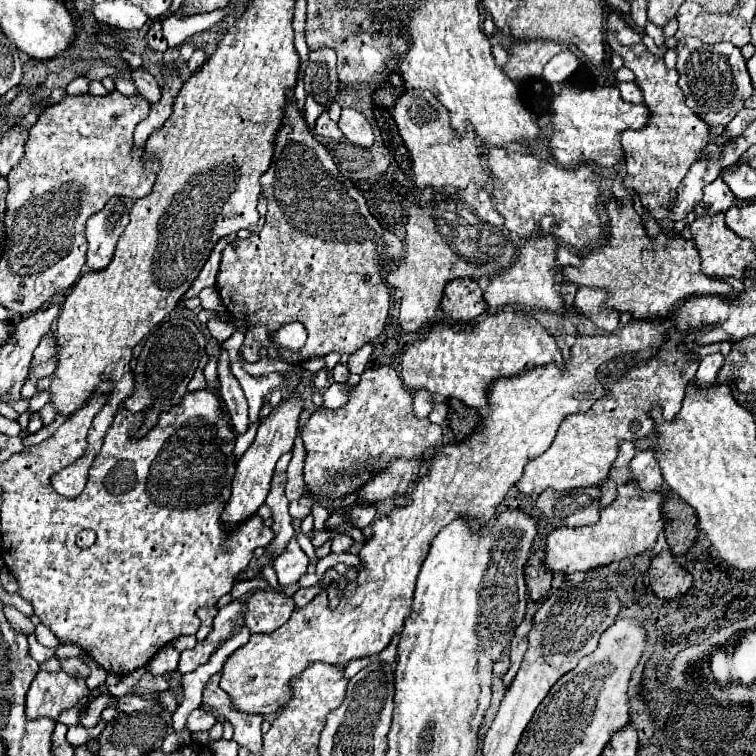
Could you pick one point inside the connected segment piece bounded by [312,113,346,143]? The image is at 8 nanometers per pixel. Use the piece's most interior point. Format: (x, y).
(326, 128)

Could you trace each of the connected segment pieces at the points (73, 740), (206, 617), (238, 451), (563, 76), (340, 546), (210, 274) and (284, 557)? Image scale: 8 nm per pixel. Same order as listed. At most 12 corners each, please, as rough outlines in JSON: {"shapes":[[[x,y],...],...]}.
{"shapes":[[[102,723],[94,729],[68,727],[70,745],[86,745],[102,733]],[[218,607],[198,609],[200,629],[196,639],[202,639],[210,633]],[[250,425],[244,435],[236,437],[236,461],[252,445],[256,427]],[[570,51],[558,53],[546,63],[548,83],[566,81],[580,61]],[[340,533],[332,539],[334,553],[348,551],[352,541]],[[235,235],[222,237],[204,269],[182,297],[196,297],[204,287],[214,287],[222,253]],[[296,537],[274,559],[282,587],[298,583],[306,573],[308,557]]]}

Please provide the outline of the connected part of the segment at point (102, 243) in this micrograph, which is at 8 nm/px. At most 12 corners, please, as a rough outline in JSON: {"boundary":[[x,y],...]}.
{"boundary":[[112,197],[86,223],[86,271],[106,269],[134,201]]}

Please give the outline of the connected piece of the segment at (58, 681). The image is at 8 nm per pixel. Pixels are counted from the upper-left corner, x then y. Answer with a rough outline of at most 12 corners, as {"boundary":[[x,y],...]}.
{"boundary":[[38,671],[26,693],[26,717],[56,721],[86,709],[85,680]]}

